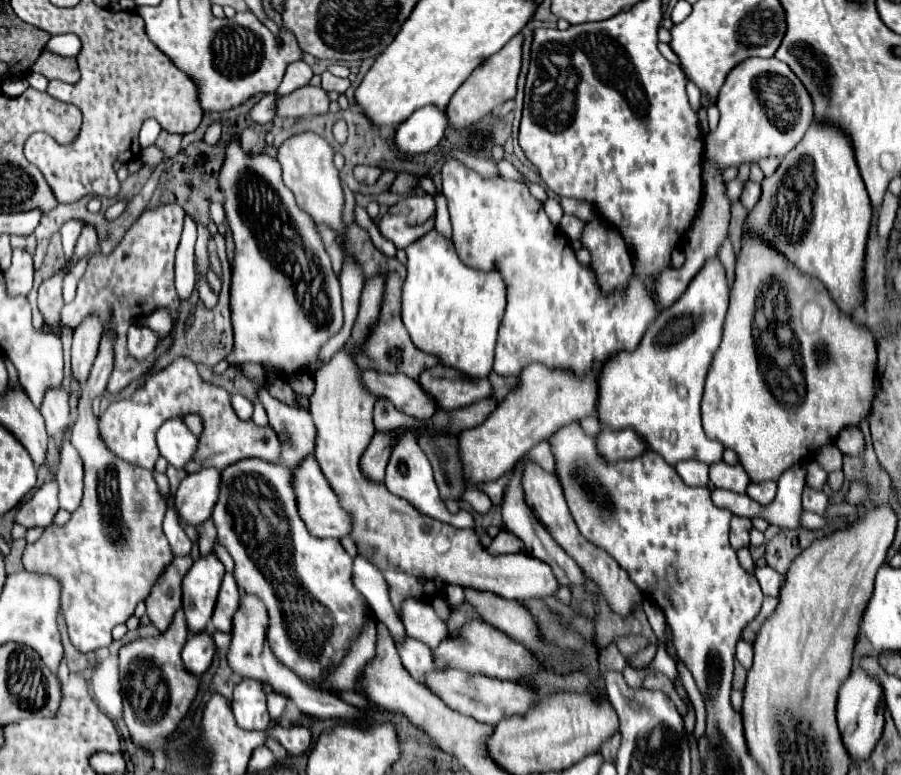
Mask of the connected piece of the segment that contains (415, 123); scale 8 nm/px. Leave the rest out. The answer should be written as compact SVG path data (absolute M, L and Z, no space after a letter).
M421 108L413 112L395 132L395 146L399 152L415 156L425 154L437 146L447 128L447 118L443 110Z

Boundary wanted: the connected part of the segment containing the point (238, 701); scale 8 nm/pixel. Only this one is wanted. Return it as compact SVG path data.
M245 678L233 690L231 708L237 724L245 730L265 730L270 724L267 695L262 689L261 682Z

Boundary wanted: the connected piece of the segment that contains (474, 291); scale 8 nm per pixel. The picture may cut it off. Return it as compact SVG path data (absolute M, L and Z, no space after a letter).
M437 230L427 232L421 240L407 248L407 278L403 284L403 324L407 326L413 342L441 358L445 366L453 366L467 376L487 376L493 366L493 348L497 340L497 328L505 312L505 286L499 272L481 272L465 266L451 240L441 236Z

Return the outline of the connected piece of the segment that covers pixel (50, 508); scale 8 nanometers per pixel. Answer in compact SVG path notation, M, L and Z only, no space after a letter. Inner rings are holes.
M47 480L27 502L21 504L15 520L27 528L33 526L49 526L53 522L55 512L59 510L57 502L57 480Z

